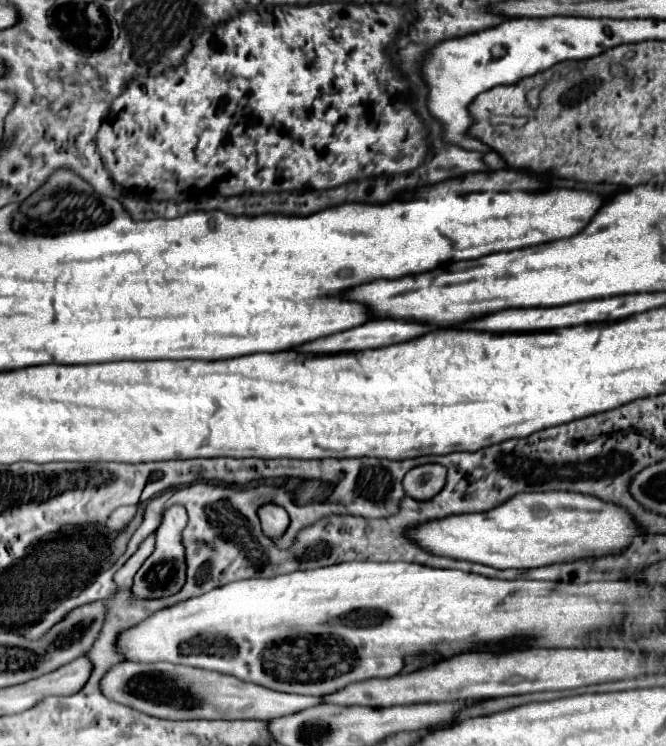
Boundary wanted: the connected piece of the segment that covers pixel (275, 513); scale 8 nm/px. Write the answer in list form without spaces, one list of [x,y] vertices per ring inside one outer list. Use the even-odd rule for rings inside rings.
[[[266,503],[258,509],[258,517],[260,517],[260,523],[262,523],[262,529],[268,537],[278,537],[286,531],[290,519],[288,519],[288,513],[284,511],[284,507],[280,505],[274,505],[274,503]]]

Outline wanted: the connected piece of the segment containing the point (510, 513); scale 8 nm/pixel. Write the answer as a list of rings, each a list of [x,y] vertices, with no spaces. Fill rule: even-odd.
[[[546,491],[514,495],[500,507],[484,513],[448,515],[418,523],[416,527],[406,529],[404,537],[438,557],[482,563],[494,569],[532,569],[568,559],[618,553],[644,537],[644,533],[624,509],[612,507],[612,503],[582,493]],[[464,525],[466,545],[462,543]]]

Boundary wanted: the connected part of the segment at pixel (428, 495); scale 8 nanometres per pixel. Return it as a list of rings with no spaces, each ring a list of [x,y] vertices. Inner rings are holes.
[[[422,465],[406,473],[402,485],[408,497],[416,501],[432,499],[446,483],[446,469],[442,465]]]

